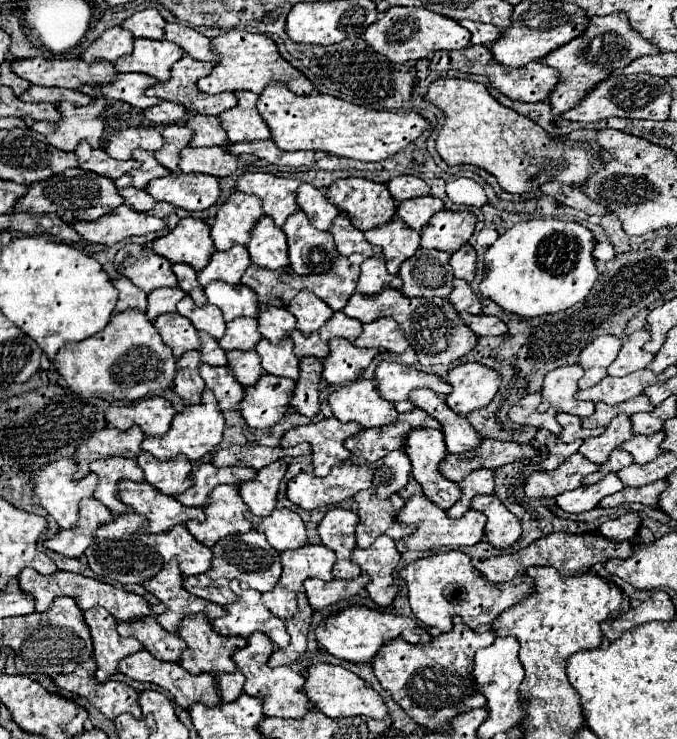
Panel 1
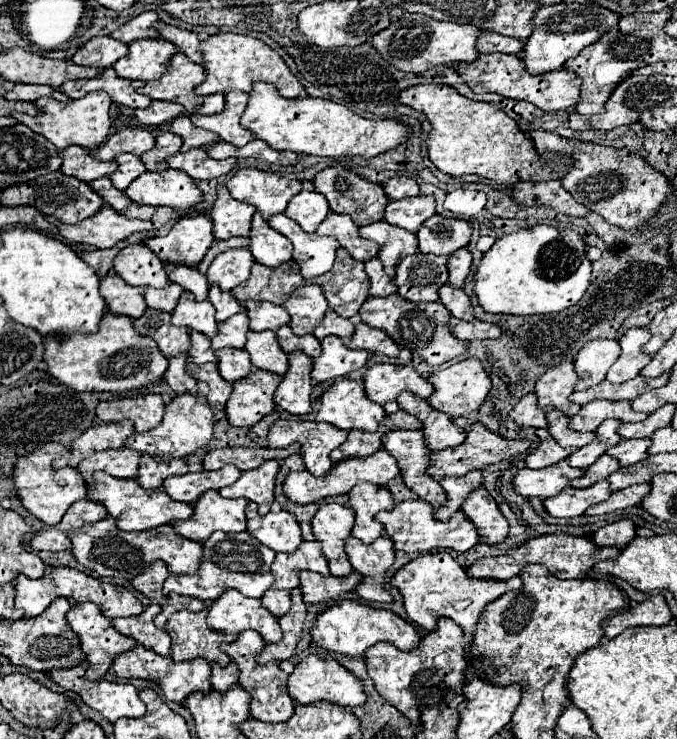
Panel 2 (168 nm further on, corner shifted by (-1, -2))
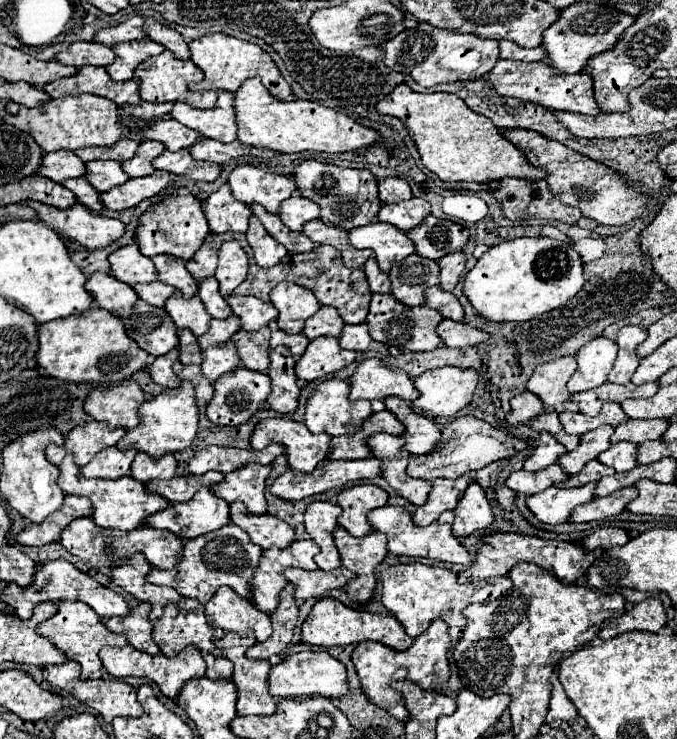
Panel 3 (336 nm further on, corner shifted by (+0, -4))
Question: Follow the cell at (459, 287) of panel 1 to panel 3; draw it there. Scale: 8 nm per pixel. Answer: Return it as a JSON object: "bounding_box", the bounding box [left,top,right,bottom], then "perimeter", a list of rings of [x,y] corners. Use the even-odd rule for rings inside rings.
{"bounding_box":[425,285,463,321],"perimeter":[[[435,285],[435,287],[429,287],[427,289],[427,295],[425,297],[427,297],[425,303],[429,307],[437,309],[445,319],[463,321],[463,307],[461,307],[459,299],[453,293],[449,293],[449,291],[441,289],[439,285]]]}

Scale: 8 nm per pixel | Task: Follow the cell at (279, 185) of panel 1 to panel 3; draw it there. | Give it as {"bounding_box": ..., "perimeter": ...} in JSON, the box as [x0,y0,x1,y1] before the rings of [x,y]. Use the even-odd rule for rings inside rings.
{"bounding_box":[229,165,297,213],"perimeter":[[[251,165],[235,167],[229,175],[229,185],[237,201],[243,201],[247,205],[263,205],[269,213],[277,213],[281,203],[297,191],[293,179],[267,173]]]}

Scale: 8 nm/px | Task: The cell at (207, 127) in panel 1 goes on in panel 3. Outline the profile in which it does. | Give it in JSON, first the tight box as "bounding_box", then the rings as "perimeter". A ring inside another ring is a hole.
{"bounding_box":[141,119,201,151],"perimeter":[[[163,119],[141,129],[141,137],[161,141],[169,151],[179,151],[179,149],[187,149],[193,143],[197,143],[201,139],[201,133],[189,127],[183,127],[175,119]]]}

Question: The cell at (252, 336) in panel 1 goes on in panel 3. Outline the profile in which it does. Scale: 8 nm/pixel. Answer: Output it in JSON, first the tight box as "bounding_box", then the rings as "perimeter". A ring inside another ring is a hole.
{"bounding_box":[199,315,241,349],"perimeter":[[[231,315],[231,317],[225,319],[225,321],[211,319],[209,331],[199,337],[199,347],[201,347],[201,349],[207,349],[207,347],[225,345],[225,343],[231,341],[231,337],[241,329],[239,321],[241,321],[241,319],[237,319],[237,315]]]}

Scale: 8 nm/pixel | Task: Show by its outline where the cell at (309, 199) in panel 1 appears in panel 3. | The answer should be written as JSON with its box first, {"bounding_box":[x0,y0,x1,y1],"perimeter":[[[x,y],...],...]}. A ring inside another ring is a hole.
{"bounding_box":[279,195,319,231],"perimeter":[[[291,195],[285,203],[281,203],[279,217],[281,221],[293,229],[293,231],[303,231],[303,225],[319,217],[319,205],[309,201],[303,195]]]}

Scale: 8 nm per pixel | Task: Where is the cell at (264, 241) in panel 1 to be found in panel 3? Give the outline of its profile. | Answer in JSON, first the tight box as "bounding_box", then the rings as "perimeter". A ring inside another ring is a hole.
{"bounding_box":[247,215,287,267],"perimeter":[[[251,215],[249,217],[249,231],[247,231],[247,241],[253,249],[253,255],[255,255],[255,261],[261,265],[261,267],[273,267],[277,261],[281,261],[285,255],[287,255],[287,249],[277,243],[267,231],[265,227],[261,225],[261,221]]]}

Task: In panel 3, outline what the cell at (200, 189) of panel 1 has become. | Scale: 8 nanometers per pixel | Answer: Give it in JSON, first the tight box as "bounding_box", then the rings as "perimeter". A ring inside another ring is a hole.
{"bounding_box":[101,171,171,211],"perimeter":[[[155,171],[149,177],[129,179],[127,183],[101,193],[101,199],[107,209],[121,211],[121,209],[137,207],[143,199],[163,193],[169,187],[169,183],[171,183],[169,171]]]}

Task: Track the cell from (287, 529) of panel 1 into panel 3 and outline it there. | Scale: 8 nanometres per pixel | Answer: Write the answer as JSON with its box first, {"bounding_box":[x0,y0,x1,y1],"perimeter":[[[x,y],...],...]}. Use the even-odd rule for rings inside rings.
{"bounding_box":[231,501,295,549],"perimeter":[[[235,501],[231,507],[231,521],[251,535],[251,541],[263,549],[279,547],[285,549],[295,541],[295,529],[275,515],[253,515],[241,501]]]}

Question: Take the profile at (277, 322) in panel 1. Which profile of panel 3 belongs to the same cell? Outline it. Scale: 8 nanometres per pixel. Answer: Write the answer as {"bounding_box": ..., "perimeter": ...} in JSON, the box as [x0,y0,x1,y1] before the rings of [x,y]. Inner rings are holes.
{"bounding_box":[227,295,277,331],"perimeter":[[[229,295],[227,303],[231,305],[233,313],[241,319],[241,327],[245,331],[259,331],[261,327],[269,325],[269,321],[277,319],[277,309],[271,303],[263,303],[257,297]]]}

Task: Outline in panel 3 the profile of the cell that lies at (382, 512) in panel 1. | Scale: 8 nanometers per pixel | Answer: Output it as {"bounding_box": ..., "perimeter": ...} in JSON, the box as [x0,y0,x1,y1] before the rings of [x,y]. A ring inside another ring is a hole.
{"bounding_box":[337,485,387,537],"perimeter":[[[355,485],[339,493],[337,497],[343,513],[339,515],[339,525],[347,529],[353,537],[369,535],[371,525],[367,513],[371,509],[387,505],[387,491],[375,485]]]}

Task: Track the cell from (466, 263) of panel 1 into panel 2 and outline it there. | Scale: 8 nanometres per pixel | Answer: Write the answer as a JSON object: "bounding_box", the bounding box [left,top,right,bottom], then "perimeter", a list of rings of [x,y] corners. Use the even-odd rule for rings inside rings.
{"bounding_box":[448,247,472,287],"perimeter":[[[466,247],[452,253],[448,257],[448,273],[450,273],[448,283],[454,285],[454,287],[462,287],[464,279],[470,273],[470,265],[472,265],[472,253]]]}

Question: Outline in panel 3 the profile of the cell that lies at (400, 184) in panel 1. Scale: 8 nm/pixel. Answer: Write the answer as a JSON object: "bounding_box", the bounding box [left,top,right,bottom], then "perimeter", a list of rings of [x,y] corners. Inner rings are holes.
{"bounding_box":[379,177,411,203],"perimeter":[[[387,177],[379,181],[379,197],[383,203],[399,203],[411,197],[411,187],[401,177]]]}

